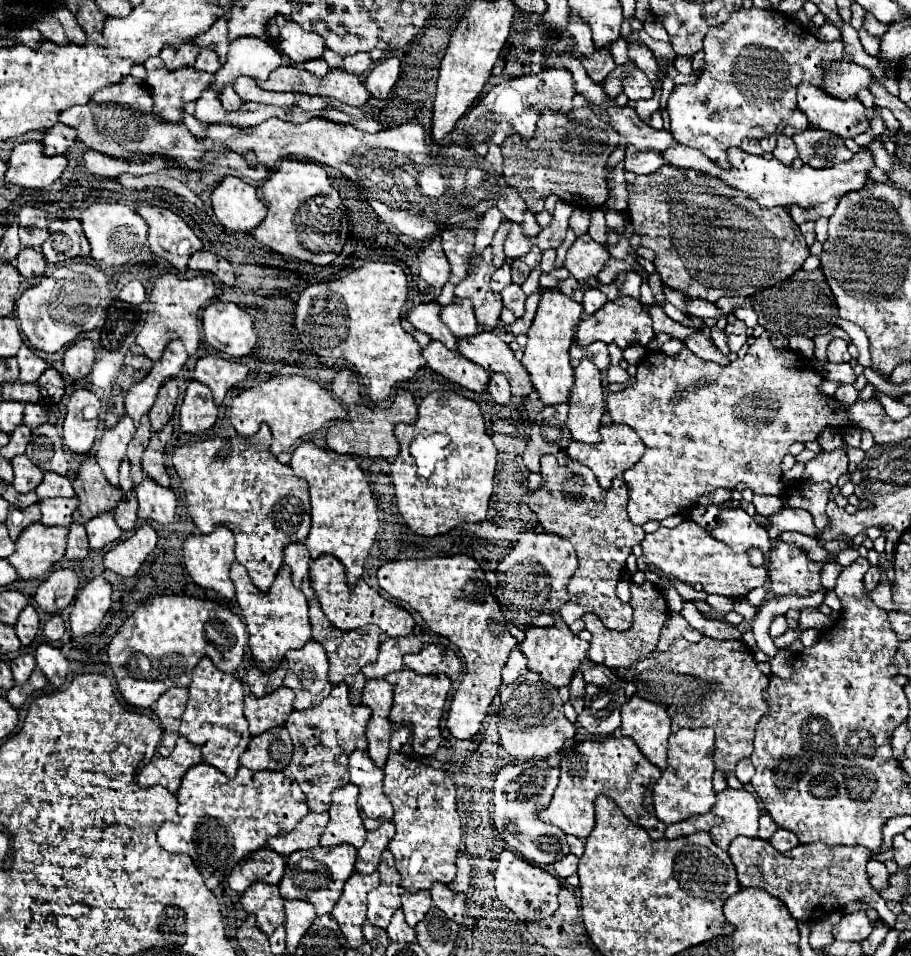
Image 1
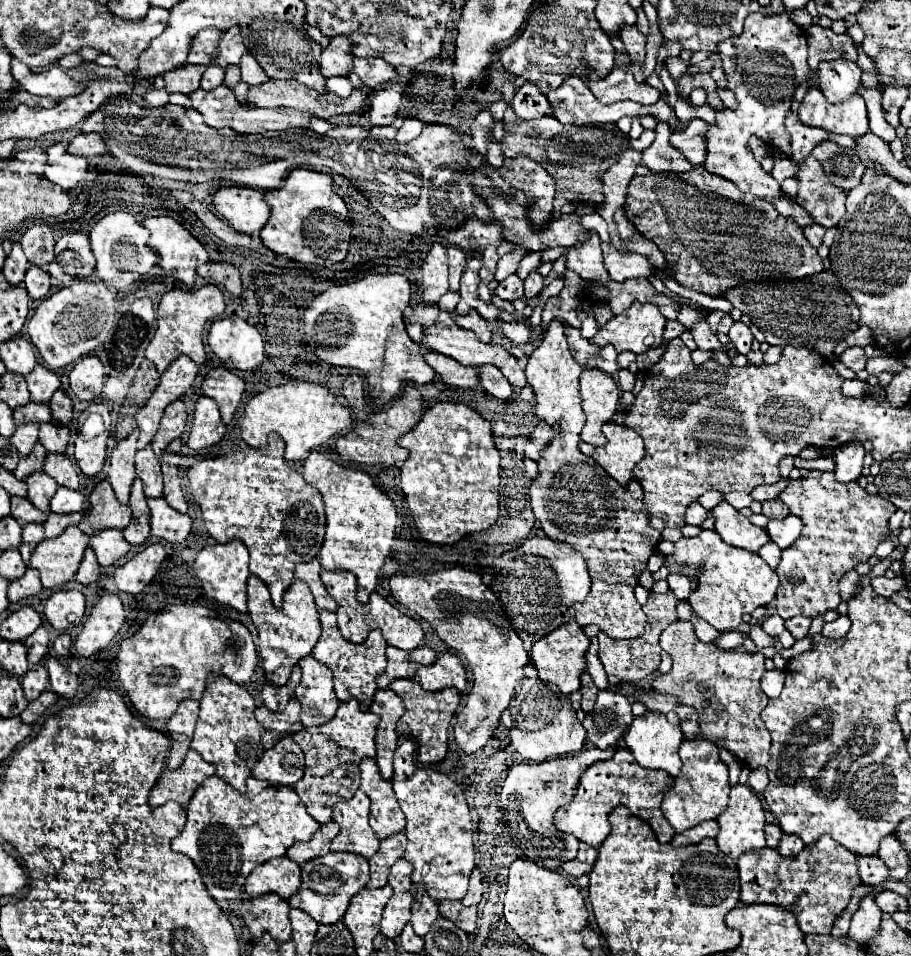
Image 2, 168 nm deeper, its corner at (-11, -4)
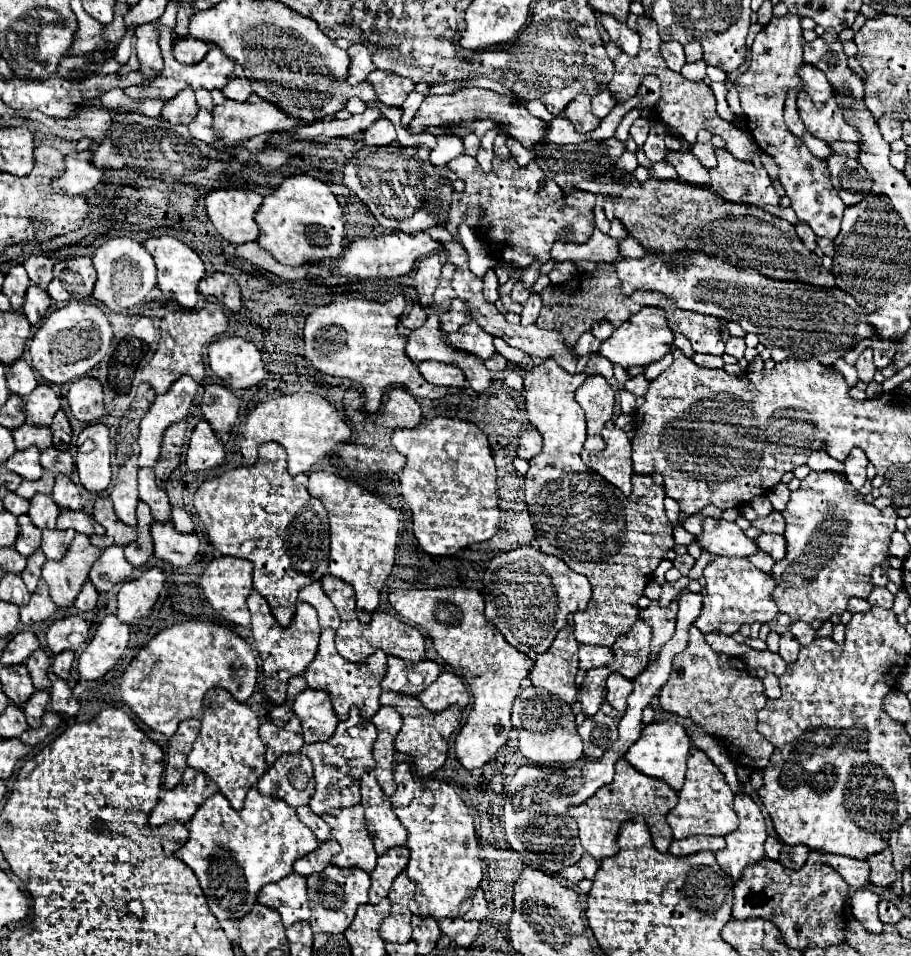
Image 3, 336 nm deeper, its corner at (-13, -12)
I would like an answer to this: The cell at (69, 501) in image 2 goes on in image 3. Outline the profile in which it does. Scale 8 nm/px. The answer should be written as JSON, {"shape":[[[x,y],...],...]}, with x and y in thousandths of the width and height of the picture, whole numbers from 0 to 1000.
{"shape":[[[70,532],[64,541],[64,553],[83,553],[86,558],[92,558],[92,560],[112,560],[114,558],[114,551],[110,547],[103,545],[103,541],[99,541],[97,537],[92,535],[77,535],[77,532]]]}

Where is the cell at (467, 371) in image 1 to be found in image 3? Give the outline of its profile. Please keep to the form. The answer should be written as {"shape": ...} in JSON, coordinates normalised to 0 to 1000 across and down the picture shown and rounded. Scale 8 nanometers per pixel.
{"shape":[[[465,378],[459,382],[459,386],[461,386],[463,394],[474,403],[505,407],[512,401],[507,386],[503,386],[498,382],[490,382],[490,380],[481,380],[481,378]]]}

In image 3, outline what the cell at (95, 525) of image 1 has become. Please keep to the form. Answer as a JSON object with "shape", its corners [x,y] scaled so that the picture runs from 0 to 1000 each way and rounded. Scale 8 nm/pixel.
{"shape":[[[123,570],[123,574],[114,574],[110,585],[99,595],[99,608],[108,618],[121,618],[127,610],[143,604],[147,591],[138,587],[134,572]]]}

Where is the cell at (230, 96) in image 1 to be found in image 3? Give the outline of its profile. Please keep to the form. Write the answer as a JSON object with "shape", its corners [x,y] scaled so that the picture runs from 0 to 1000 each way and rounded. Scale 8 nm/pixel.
{"shape":[[[198,41],[195,45],[191,45],[191,60],[202,66],[202,68],[213,68],[220,66],[224,62],[224,58],[228,55],[228,45],[224,43],[215,43],[215,41]]]}

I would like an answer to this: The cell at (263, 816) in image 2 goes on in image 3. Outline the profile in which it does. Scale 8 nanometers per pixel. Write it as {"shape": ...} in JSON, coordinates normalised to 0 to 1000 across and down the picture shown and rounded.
{"shape":[[[277,823],[270,829],[268,846],[263,848],[255,846],[250,836],[244,829],[235,829],[224,838],[224,842],[220,842],[215,853],[206,861],[206,869],[209,869],[206,880],[191,894],[200,899],[215,913],[220,928],[224,932],[224,938],[228,942],[228,949],[239,963],[263,961],[270,955],[274,955],[277,947],[281,945],[281,934],[290,926],[307,922],[310,917],[321,913],[321,903],[349,886],[345,871],[325,855],[323,844],[318,844],[307,836],[288,832],[281,823]]]}

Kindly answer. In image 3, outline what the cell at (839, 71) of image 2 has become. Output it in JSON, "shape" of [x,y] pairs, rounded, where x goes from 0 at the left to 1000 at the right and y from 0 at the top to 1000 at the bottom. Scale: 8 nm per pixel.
{"shape":[[[883,68],[876,76],[883,83],[883,95],[891,101],[894,110],[900,110],[911,101],[918,101],[915,91],[911,89],[911,85],[907,83],[907,78],[900,72],[896,72],[891,68]]]}

